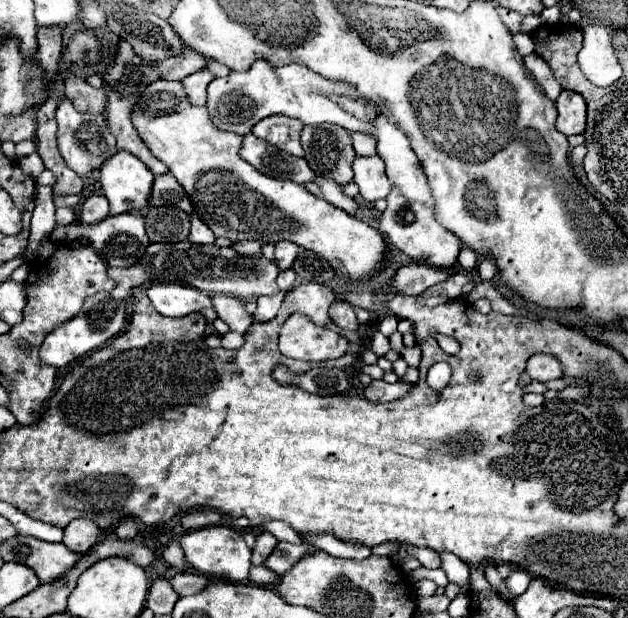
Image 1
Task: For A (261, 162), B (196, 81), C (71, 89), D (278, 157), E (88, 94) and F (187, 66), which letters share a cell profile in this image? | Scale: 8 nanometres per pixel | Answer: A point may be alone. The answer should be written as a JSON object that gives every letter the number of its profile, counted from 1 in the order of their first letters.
{"A":1,"B":2,"C":3,"D":1,"E":3,"F":4}

